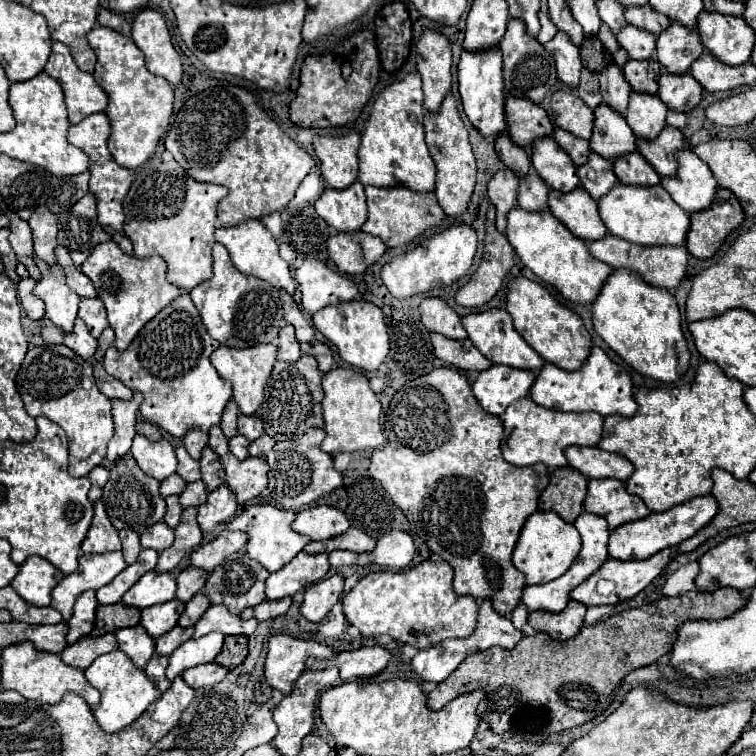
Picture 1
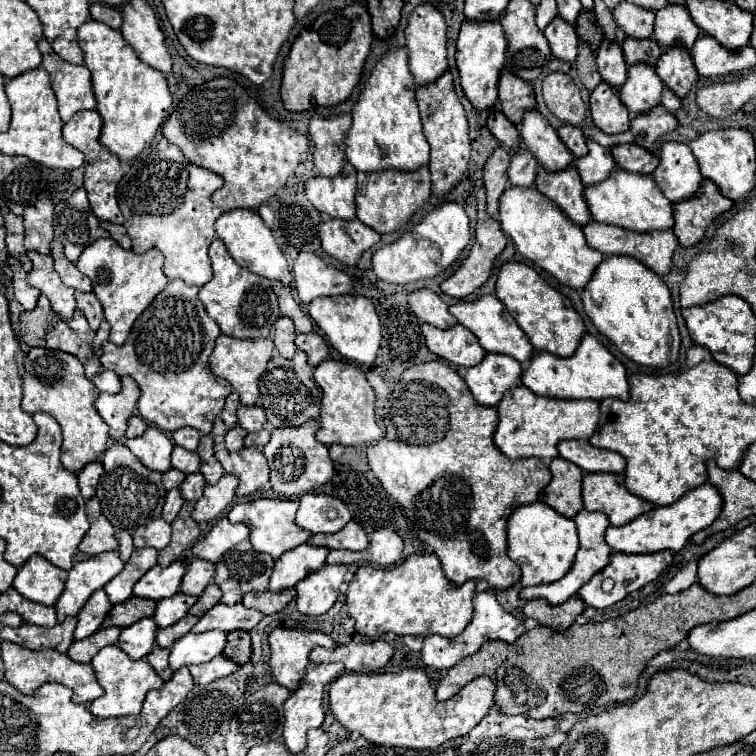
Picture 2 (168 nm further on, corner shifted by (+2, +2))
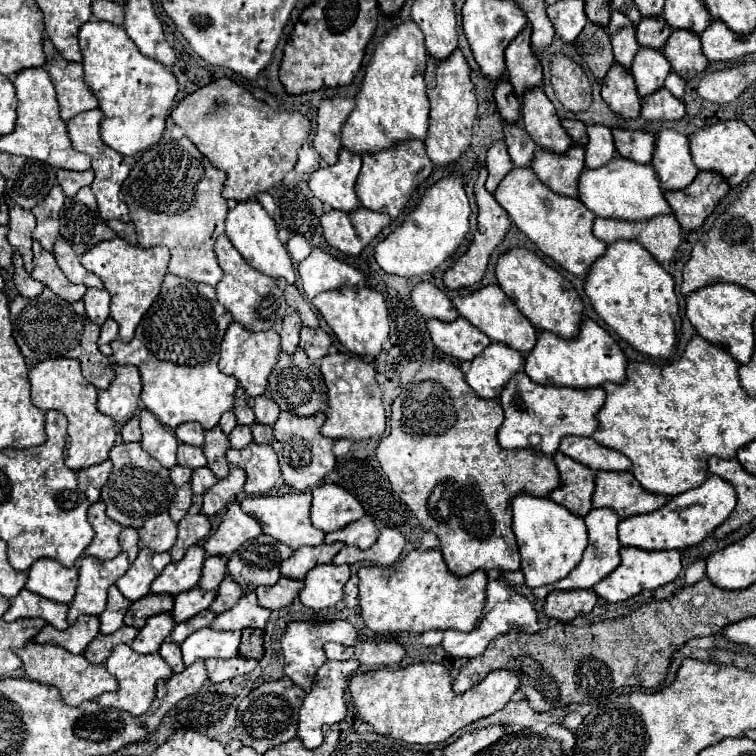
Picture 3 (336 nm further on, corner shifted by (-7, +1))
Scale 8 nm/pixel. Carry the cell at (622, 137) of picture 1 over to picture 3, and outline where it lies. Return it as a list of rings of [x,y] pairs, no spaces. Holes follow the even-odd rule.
[[[616,62],[602,80],[602,98],[618,116],[626,120],[640,116],[640,96],[634,78],[630,70],[616,66]]]

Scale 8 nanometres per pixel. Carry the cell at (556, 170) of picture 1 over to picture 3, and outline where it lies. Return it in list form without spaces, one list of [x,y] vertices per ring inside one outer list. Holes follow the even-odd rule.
[[[532,88],[524,92],[520,112],[528,134],[540,148],[554,150],[558,154],[570,148],[572,140],[562,128],[560,118],[556,116],[554,104],[548,100],[542,88]]]

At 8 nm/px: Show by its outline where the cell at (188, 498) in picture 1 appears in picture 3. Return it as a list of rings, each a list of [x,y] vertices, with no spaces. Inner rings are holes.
[[[194,468],[192,474],[192,492],[194,494],[204,494],[212,484],[216,484],[218,478],[212,474],[210,468]]]

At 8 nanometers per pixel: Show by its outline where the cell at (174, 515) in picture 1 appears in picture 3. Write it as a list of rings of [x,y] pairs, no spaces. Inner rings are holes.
[[[184,484],[184,486],[180,486],[176,490],[176,496],[174,496],[174,500],[172,500],[170,508],[168,508],[172,520],[180,522],[186,516],[190,504],[192,504],[192,488],[190,488],[190,484]]]

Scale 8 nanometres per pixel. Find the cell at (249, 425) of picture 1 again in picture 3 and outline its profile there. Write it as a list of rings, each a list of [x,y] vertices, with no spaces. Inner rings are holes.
[[[256,396],[256,398],[250,398],[250,408],[252,412],[256,414],[256,422],[258,424],[268,424],[272,426],[280,414],[280,408],[276,406],[276,402],[272,402],[272,398],[268,396]]]

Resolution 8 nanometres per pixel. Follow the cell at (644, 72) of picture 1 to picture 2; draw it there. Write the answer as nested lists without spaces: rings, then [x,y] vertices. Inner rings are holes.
[[[625,39],[623,43],[623,53],[625,53],[625,61],[627,65],[637,65],[637,63],[645,63],[645,65],[655,65],[659,55],[661,55],[661,47],[655,45],[653,39]]]

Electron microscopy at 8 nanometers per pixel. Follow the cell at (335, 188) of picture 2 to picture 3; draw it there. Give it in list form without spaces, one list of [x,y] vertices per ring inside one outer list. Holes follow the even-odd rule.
[[[342,146],[336,164],[318,168],[310,176],[310,190],[318,200],[336,210],[356,210],[358,198],[354,192],[354,184],[360,174],[360,164],[360,154],[352,154]]]

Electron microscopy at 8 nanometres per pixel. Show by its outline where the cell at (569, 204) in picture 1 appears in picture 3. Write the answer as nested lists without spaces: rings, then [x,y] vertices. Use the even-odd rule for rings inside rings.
[[[572,144],[568,152],[556,154],[550,150],[536,150],[536,158],[532,158],[534,174],[546,184],[550,190],[562,196],[578,196],[578,178],[584,170],[584,148]]]

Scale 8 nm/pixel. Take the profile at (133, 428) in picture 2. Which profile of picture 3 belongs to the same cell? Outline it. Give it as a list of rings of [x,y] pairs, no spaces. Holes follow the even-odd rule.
[[[132,418],[130,422],[126,422],[126,424],[122,426],[120,434],[122,434],[122,440],[124,440],[124,442],[136,442],[136,440],[140,440],[140,438],[142,438],[142,432],[140,432],[138,420]]]

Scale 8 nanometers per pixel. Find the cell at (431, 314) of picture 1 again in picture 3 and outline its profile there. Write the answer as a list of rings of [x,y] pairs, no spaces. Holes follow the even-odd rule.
[[[418,282],[414,286],[412,302],[424,318],[436,318],[442,322],[452,322],[458,318],[458,312],[452,300],[430,282]]]

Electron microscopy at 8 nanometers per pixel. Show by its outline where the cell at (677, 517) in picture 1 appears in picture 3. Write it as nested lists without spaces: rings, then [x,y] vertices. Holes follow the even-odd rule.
[[[708,476],[708,480],[692,490],[672,496],[660,510],[652,514],[636,514],[636,518],[624,518],[618,524],[618,538],[622,546],[634,546],[642,550],[684,550],[700,544],[708,534],[714,532],[734,510],[736,490],[724,478]]]

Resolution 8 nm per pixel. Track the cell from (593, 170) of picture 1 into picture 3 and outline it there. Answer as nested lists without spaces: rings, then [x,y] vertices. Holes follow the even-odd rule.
[[[604,124],[588,126],[588,144],[586,144],[586,166],[600,168],[604,162],[610,162],[616,154],[610,128]]]

